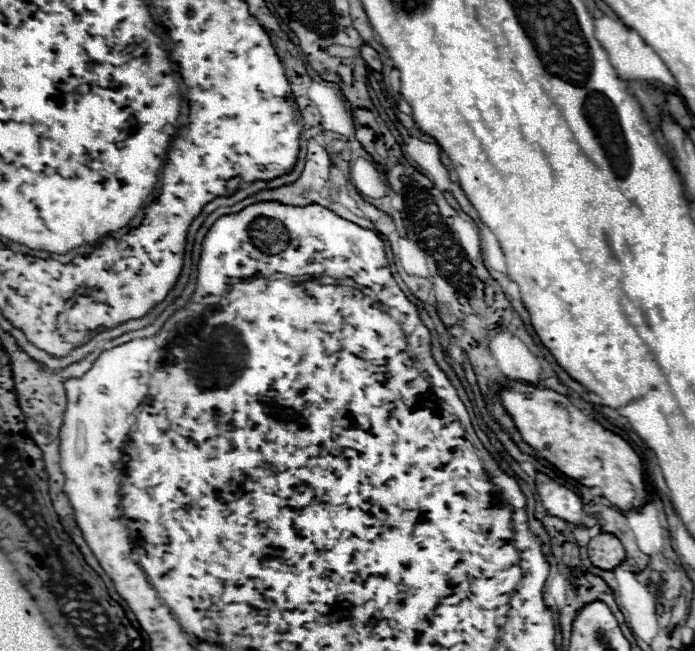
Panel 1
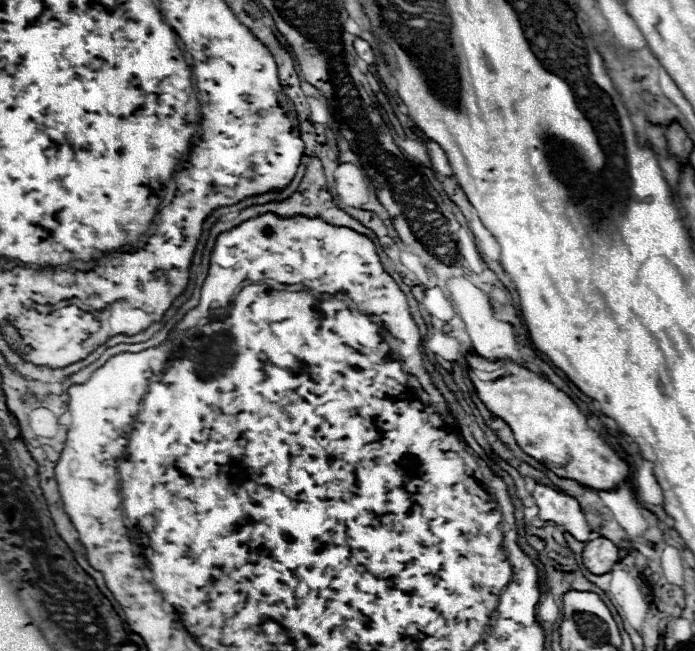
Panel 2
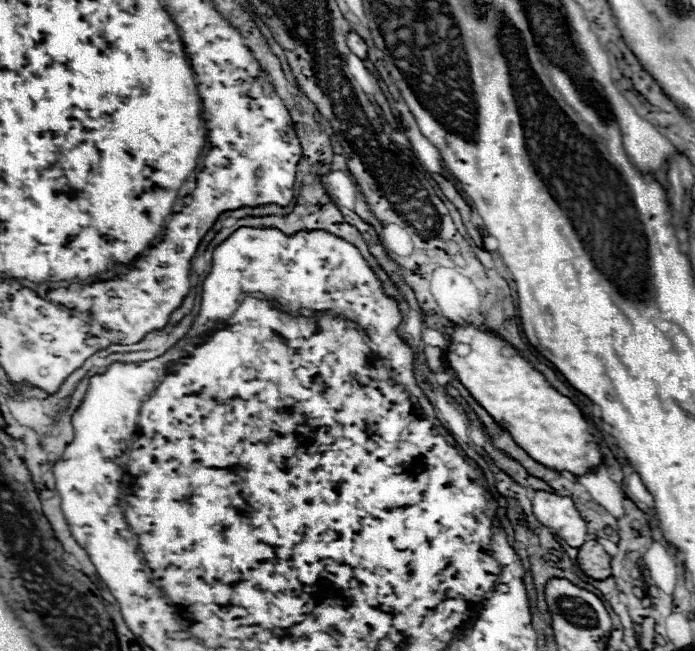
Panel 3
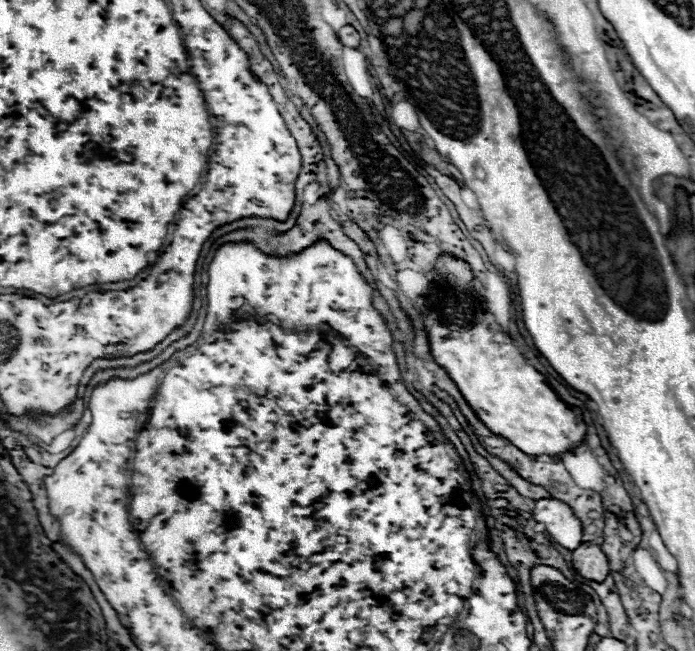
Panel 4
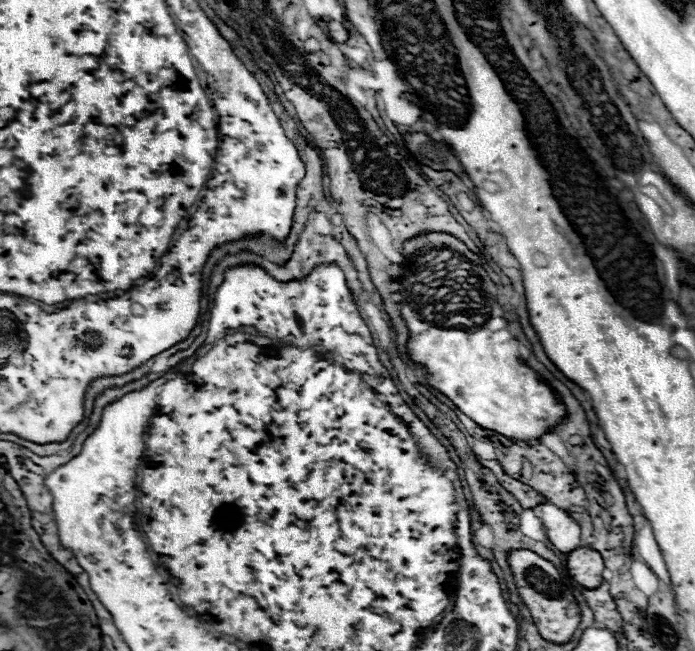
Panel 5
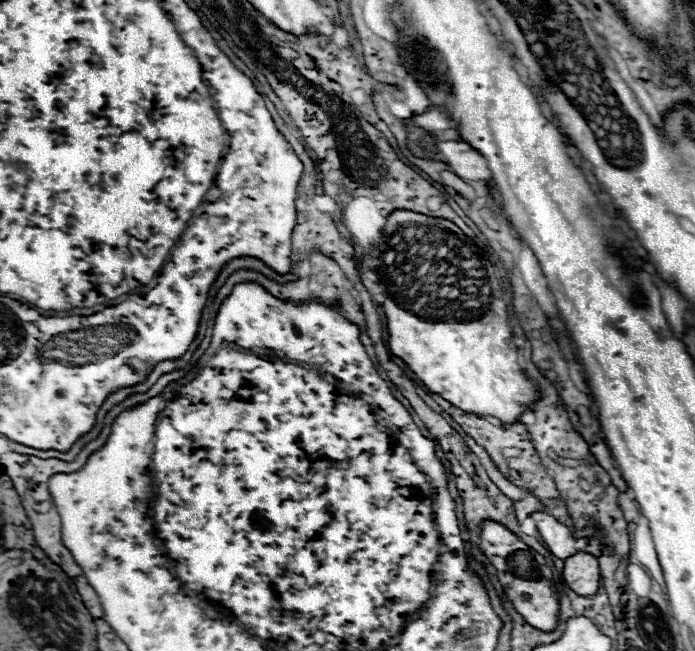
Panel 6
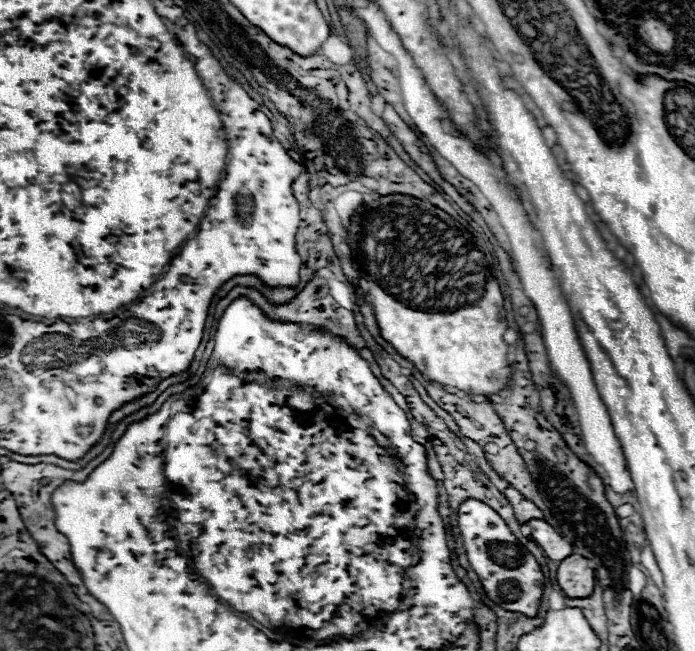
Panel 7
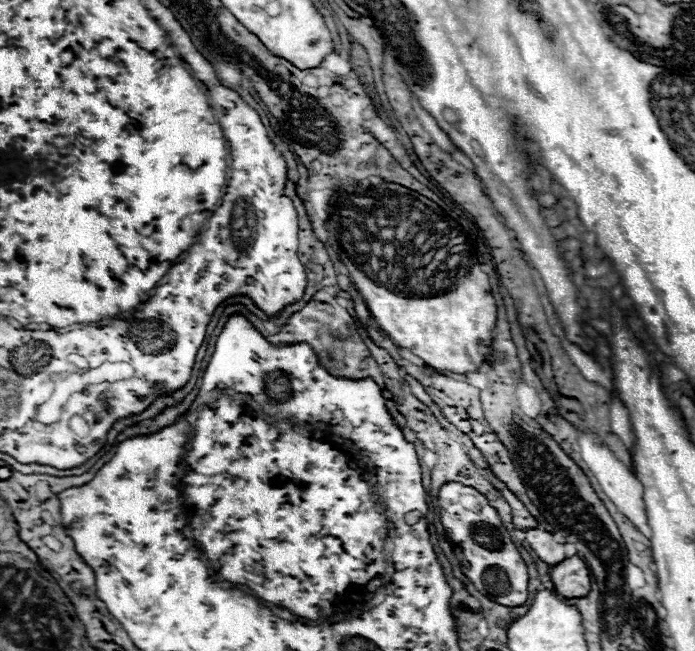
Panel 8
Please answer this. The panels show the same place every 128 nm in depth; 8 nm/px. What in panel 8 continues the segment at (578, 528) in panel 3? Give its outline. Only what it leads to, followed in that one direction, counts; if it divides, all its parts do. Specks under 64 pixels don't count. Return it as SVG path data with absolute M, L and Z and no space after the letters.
M526 530L526 542L536 552L536 556L550 566L556 566L562 560L577 554L574 544L556 544L552 540L552 534L540 530Z

